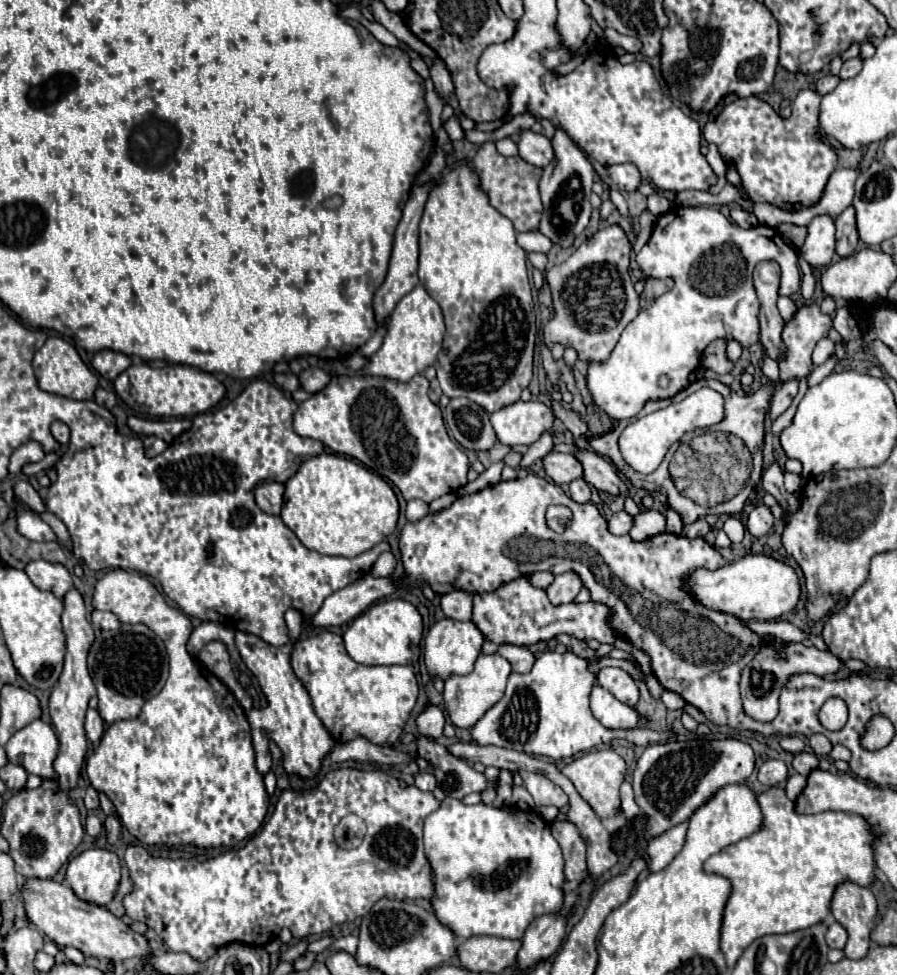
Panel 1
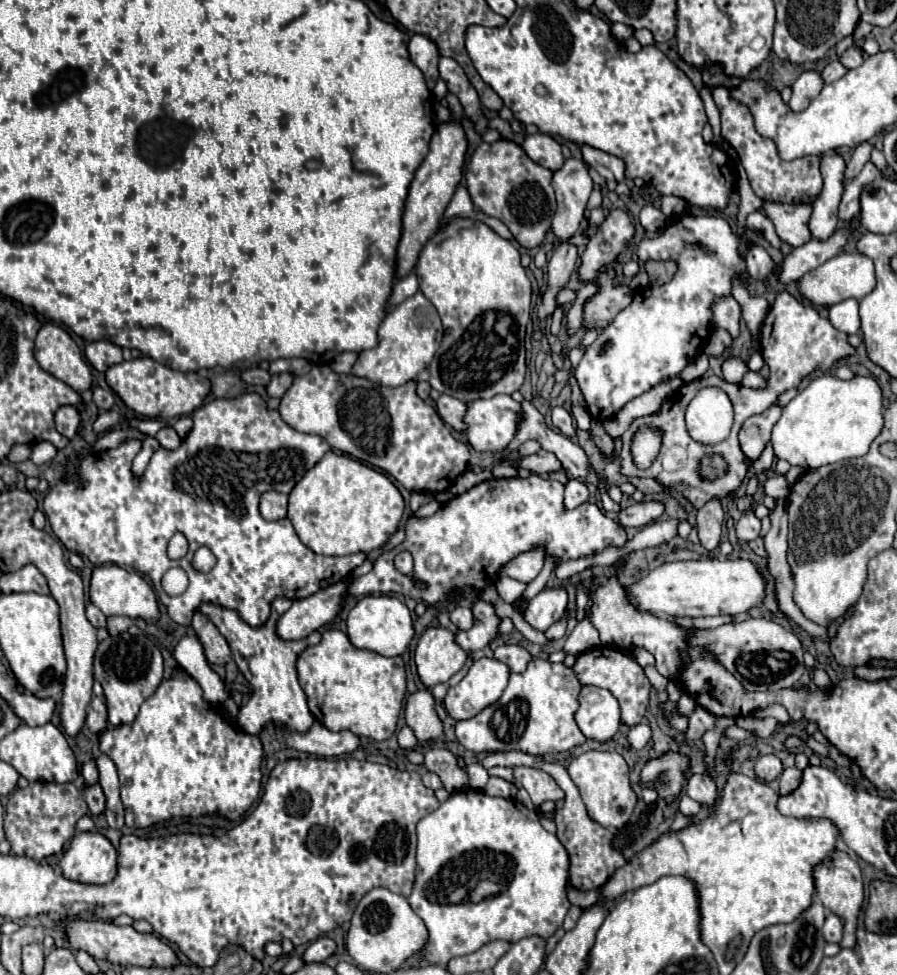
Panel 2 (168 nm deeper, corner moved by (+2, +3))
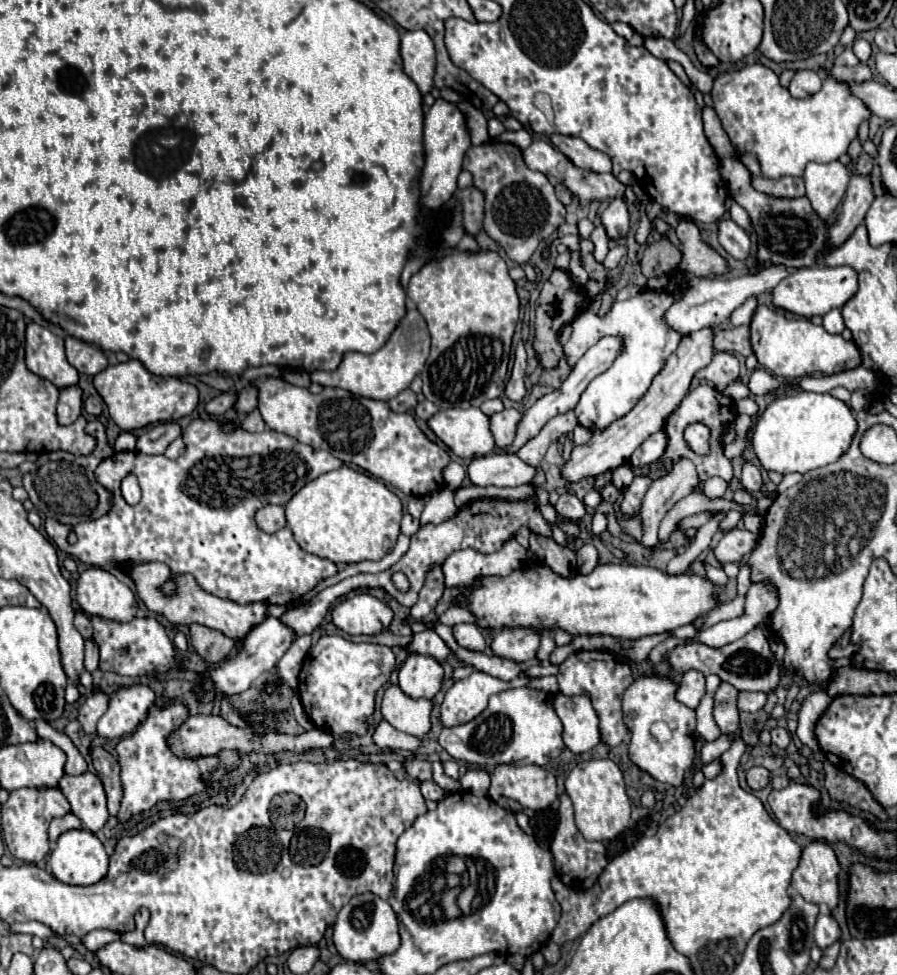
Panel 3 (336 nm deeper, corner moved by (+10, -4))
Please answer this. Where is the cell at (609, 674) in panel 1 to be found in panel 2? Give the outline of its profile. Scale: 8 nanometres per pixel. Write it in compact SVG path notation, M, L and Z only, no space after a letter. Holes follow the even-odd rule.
M597 646L589 652L583 652L577 656L577 662L573 664L573 674L581 684L593 684L599 688L607 688L619 702L621 706L621 722L627 726L635 726L643 720L649 704L649 692L651 684L643 672L643 668L627 654L617 648L609 646Z

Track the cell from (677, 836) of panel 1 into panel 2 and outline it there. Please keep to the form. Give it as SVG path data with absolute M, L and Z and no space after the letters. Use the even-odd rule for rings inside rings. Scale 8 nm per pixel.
M683 794L681 796L681 808L679 808L683 814L687 814L687 816L695 816L695 812L699 812L701 810L701 806L693 800L693 798L689 798L687 794Z

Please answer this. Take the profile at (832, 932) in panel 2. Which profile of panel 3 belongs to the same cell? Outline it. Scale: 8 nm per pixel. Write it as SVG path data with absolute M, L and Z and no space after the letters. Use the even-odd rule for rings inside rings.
M827 913L819 915L817 925L815 925L815 943L817 943L817 947L825 949L825 947L833 945L839 937L841 937L841 929L839 929L837 921Z

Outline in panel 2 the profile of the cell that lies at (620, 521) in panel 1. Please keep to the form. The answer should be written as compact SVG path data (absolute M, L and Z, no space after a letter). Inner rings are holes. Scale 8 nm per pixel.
M649 500L649 502L633 504L627 510L621 510L619 518L621 518L623 526L647 526L647 524L659 520L663 512L665 512L663 502Z

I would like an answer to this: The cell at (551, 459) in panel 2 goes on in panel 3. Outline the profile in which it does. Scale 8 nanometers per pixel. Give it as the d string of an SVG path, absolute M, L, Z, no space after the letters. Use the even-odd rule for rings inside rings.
M497 451L485 457L475 457L467 473L469 473L469 479L481 487L487 487L487 485L517 487L517 485L531 483L533 477L537 475L537 467L523 463L513 453Z

